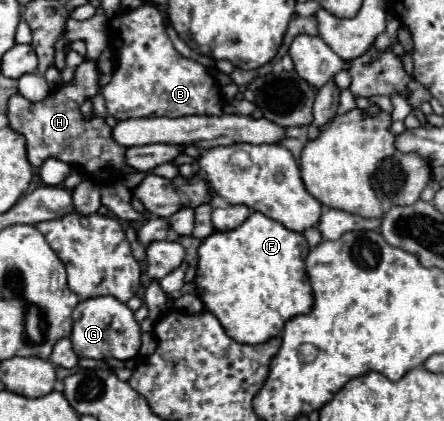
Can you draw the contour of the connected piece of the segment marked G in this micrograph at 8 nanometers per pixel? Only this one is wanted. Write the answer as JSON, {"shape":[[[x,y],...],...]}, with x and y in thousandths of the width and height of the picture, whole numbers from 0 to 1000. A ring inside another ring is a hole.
{"shape":[[[209,705],[182,715],[164,739],[164,834],[178,848],[236,853],[255,848],[268,857],[291,857],[313,838],[318,781],[300,753],[300,739],[259,705]]]}

